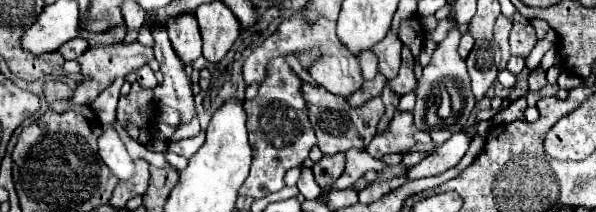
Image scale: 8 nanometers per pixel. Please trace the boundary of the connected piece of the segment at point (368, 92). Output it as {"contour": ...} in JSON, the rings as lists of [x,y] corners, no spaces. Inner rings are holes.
{"contour":[[[378,73],[374,79],[364,81],[362,87],[348,97],[348,103],[350,103],[352,107],[358,107],[360,103],[364,103],[364,101],[368,101],[368,99],[380,95],[382,89],[384,89],[384,85],[386,85],[386,77],[384,77],[382,73]]]}

